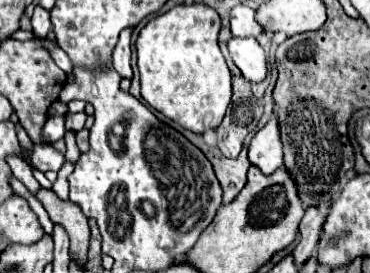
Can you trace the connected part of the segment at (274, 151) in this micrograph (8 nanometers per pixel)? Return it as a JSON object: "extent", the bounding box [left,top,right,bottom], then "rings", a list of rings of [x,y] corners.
{"extent":[248,115,282,173],"rings":[[[276,115],[252,137],[248,147],[248,159],[262,173],[274,173],[282,161],[282,143],[280,143],[280,127]]]}

